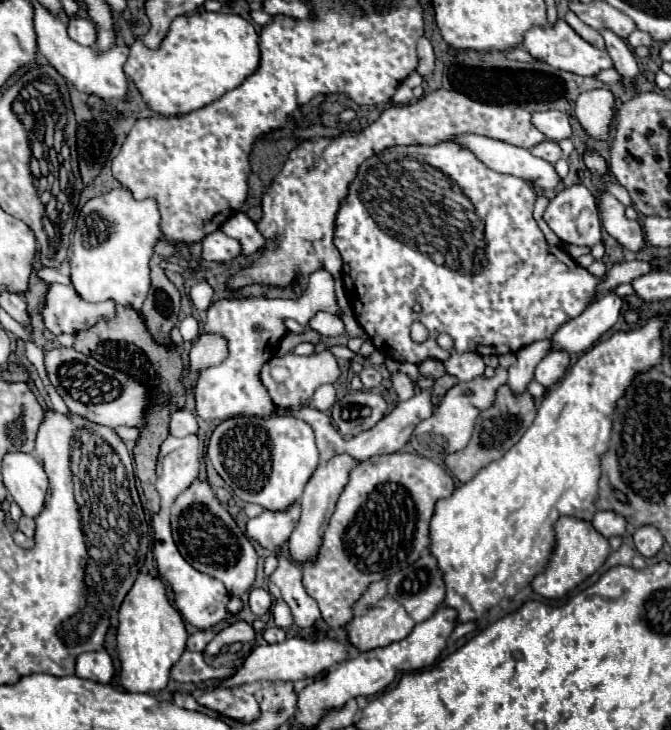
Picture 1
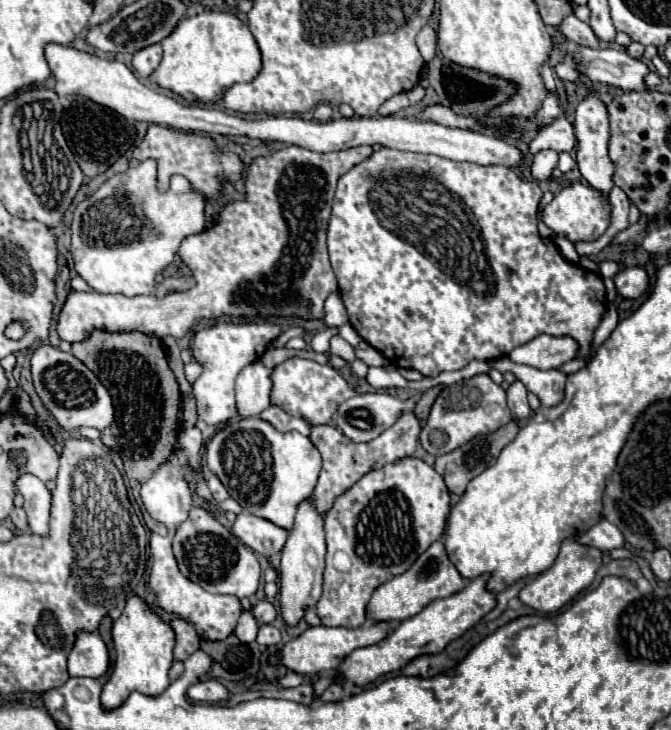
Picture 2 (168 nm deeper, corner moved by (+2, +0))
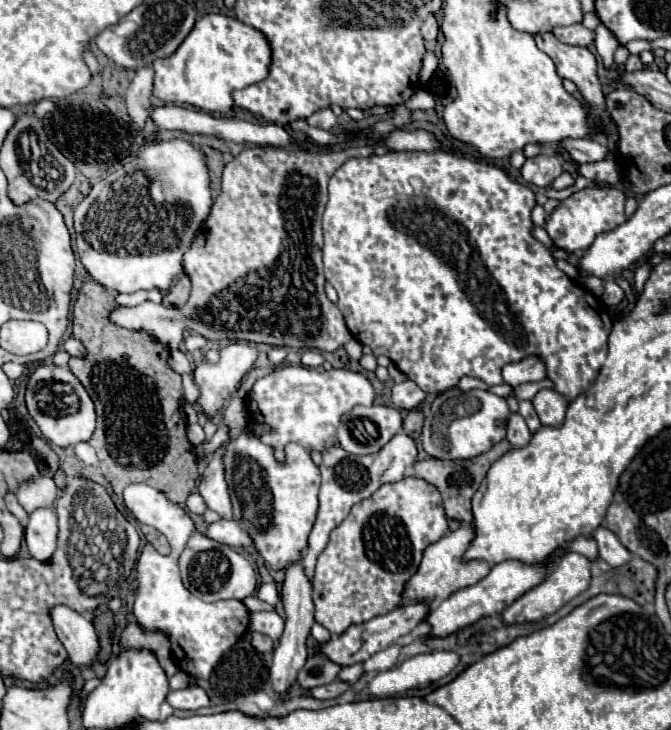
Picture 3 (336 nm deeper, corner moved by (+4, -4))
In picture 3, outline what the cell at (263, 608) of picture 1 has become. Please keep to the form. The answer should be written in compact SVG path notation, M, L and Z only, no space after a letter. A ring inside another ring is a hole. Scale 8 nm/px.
M255 612L251 614L249 630L255 630L255 632L271 636L273 640L279 640L285 630L285 618L277 612Z

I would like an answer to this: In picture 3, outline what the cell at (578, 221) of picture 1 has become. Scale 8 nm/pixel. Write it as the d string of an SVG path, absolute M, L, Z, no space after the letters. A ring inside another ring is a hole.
M585 188L579 190L575 194L571 194L569 198L563 200L563 204L549 216L549 220L545 222L545 230L549 234L549 238L553 240L553 244L565 252L581 252L587 250L595 236L607 230L617 228L619 224L623 224L627 220L625 216L625 192L621 188Z

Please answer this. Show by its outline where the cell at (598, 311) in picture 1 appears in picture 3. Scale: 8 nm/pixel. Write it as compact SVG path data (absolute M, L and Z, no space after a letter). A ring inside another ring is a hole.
M529 356L521 362L511 362L503 368L503 380L511 386L519 386L525 382L539 382L543 378L545 378L545 364L535 356Z

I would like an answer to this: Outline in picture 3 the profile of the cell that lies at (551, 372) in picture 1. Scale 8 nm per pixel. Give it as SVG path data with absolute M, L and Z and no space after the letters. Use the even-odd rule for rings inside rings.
M539 390L531 402L543 426L561 426L561 422L565 420L567 402L559 392Z

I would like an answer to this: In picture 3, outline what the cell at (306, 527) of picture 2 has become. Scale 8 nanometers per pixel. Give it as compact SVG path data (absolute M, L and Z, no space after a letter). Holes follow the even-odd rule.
M301 562L291 564L287 570L287 578L283 582L283 606L285 606L285 632L275 648L273 654L273 664L269 668L271 674L271 688L277 694L285 694L291 684L297 680L297 674L301 670L301 666L307 660L307 636L311 632L313 626L313 598L311 598L311 582L307 580L307 576L303 574L303 566Z

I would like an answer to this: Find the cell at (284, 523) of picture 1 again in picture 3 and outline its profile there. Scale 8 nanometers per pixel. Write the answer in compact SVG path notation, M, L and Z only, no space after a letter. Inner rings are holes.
M219 520L207 526L203 532L207 538L213 538L215 542L221 542L231 548L247 548L251 546L251 538L241 530L239 520Z

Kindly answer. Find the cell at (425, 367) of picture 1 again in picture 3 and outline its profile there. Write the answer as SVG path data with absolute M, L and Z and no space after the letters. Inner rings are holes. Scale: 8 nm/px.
M405 380L391 388L393 405L401 410L415 410L423 404L425 398L427 398L427 394L413 380Z

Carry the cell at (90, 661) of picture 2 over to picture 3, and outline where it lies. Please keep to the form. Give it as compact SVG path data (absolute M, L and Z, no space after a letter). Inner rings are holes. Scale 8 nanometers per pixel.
M53 606L49 618L57 632L57 638L65 646L71 662L75 666L87 666L97 658L99 640L93 622L69 606Z

